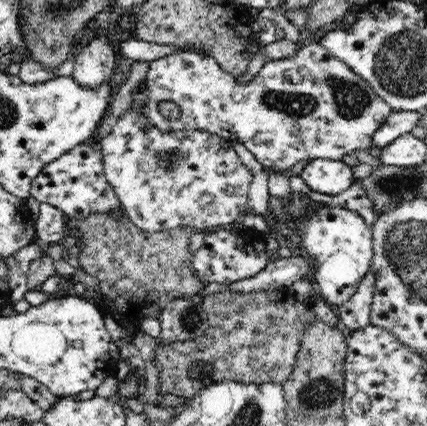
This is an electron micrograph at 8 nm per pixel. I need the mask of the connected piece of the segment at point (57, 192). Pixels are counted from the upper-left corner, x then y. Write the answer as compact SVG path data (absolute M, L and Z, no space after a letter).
M76 145L50 164L46 164L42 172L34 178L30 192L30 198L58 208L70 222L88 218L90 215L128 220L112 185L106 181L101 151L96 151L89 145Z

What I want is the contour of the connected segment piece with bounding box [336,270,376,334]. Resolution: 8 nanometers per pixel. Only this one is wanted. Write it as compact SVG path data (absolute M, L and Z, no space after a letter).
M370 270L362 279L356 294L353 294L345 304L336 308L339 321L342 321L350 334L365 333L370 329L372 294L376 290L376 271Z

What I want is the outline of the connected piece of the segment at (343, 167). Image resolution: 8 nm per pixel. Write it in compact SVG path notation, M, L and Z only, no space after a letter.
M317 158L310 160L300 177L314 192L336 196L355 183L352 167L341 160Z

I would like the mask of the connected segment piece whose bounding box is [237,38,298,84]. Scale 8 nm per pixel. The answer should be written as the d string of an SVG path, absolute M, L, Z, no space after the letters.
M286 38L276 40L273 43L264 46L251 58L246 72L237 77L238 82L246 84L257 76L263 65L270 61L294 56L298 52L295 42Z

